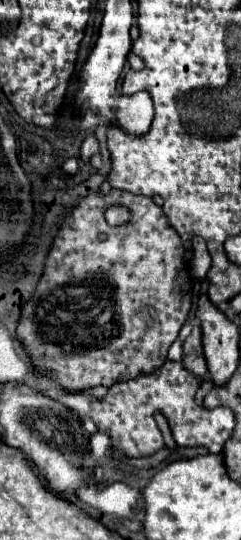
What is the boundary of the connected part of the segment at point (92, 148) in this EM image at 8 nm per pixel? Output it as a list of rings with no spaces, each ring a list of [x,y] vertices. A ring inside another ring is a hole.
[[[90,135],[90,137],[84,139],[84,143],[82,143],[82,147],[80,147],[80,159],[82,159],[86,165],[90,165],[90,157],[92,157],[94,153],[98,153],[98,139],[96,139],[94,135]]]

